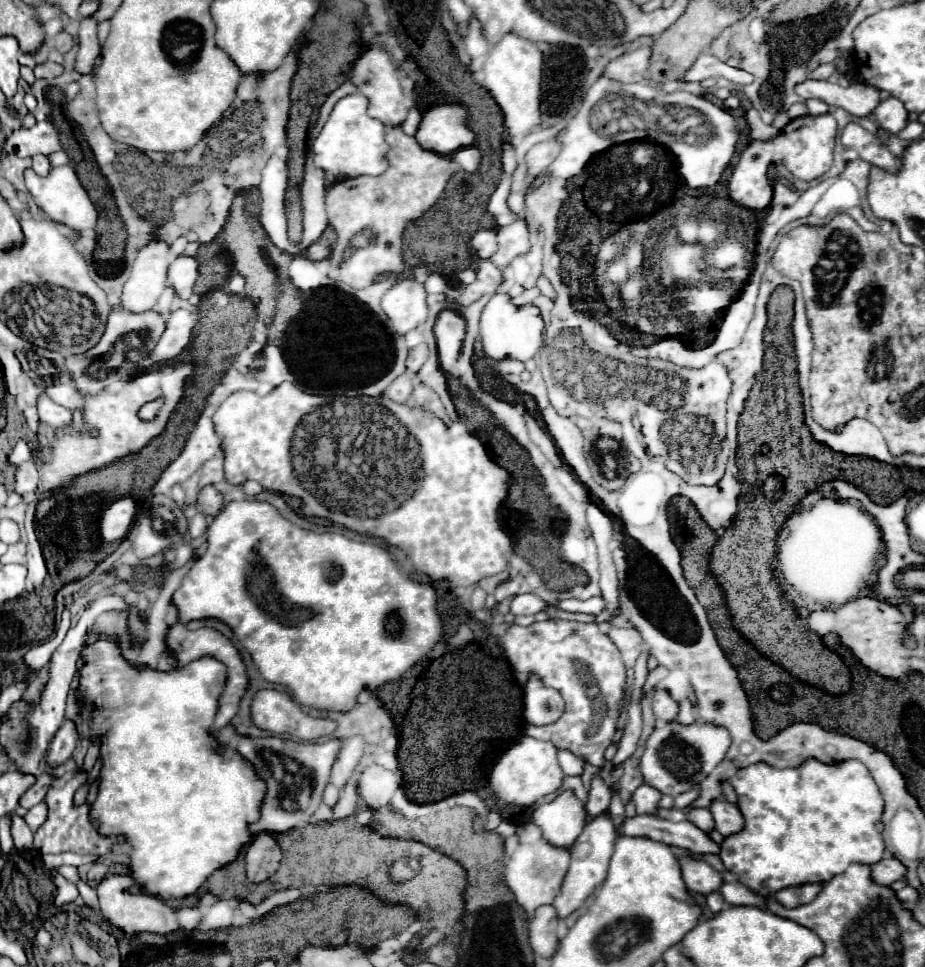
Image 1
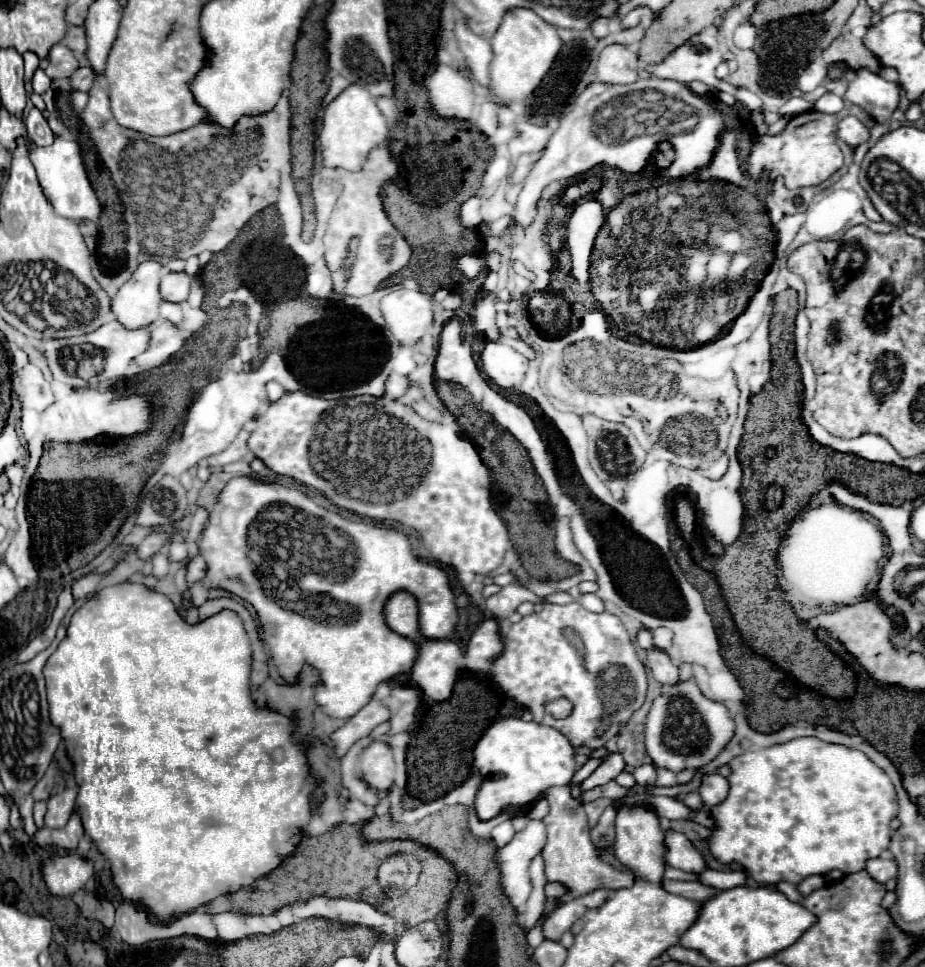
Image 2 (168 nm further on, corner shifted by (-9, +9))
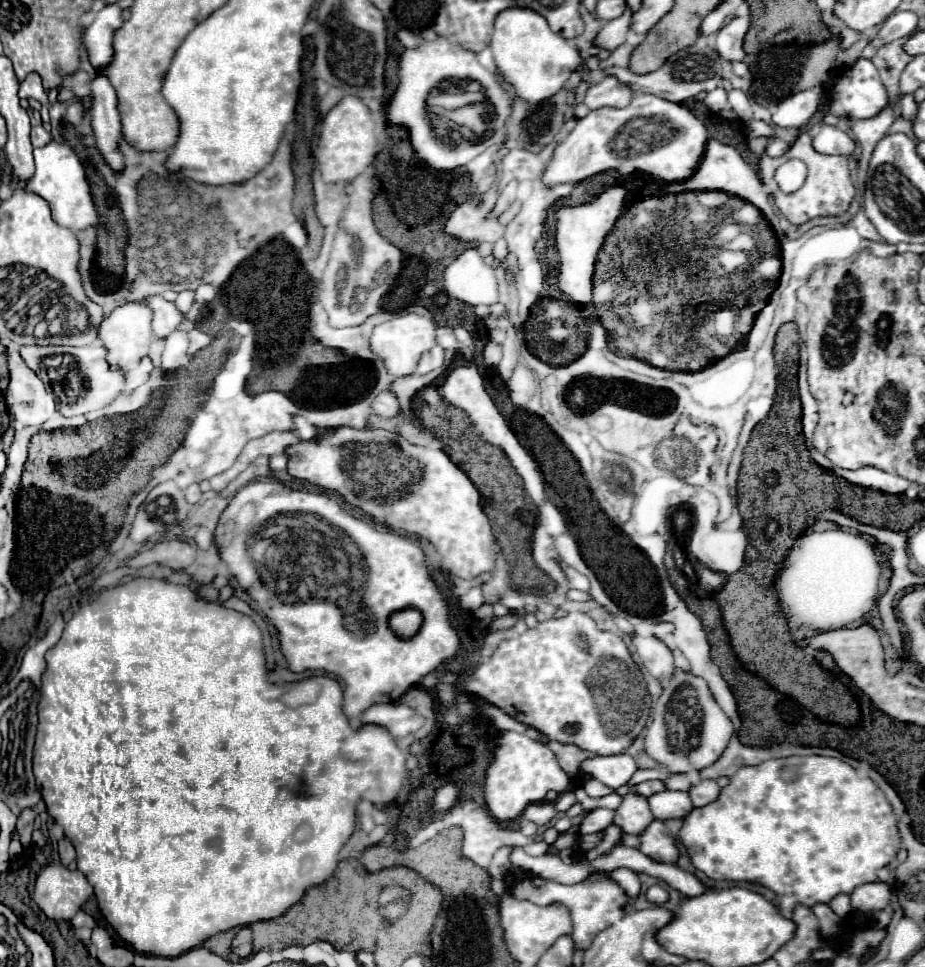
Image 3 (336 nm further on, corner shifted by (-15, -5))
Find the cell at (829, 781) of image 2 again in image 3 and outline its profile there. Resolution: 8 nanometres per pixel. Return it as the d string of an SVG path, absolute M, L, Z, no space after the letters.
M789 756L789 758L767 760L767 762L757 764L757 766L741 768L729 780L729 784L721 790L721 794L715 802L703 806L703 808L695 808L691 812L691 816L685 818L685 824L679 832L679 838L685 844L693 866L697 870L701 870L705 876L709 876L713 880L753 882L753 884L761 884L761 886L773 890L775 896L777 896L777 902L779 902L779 910L787 918L791 916L791 912L797 904L813 906L817 902L831 902L831 898L835 898L841 892L851 894L851 890L855 890L857 886L861 886L865 882L875 882L877 880L877 870L887 866L897 856L897 850L901 846L901 836L899 836L899 830L897 830L897 820L895 820L895 814L893 814L893 808L887 802L885 794L879 790L879 786L871 778L859 778L857 770L853 766L849 766L847 762L843 762L839 758L829 758L829 756Z

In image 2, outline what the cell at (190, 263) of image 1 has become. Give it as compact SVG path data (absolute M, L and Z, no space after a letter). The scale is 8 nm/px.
M163 272L161 274L161 296L165 302L183 302L189 296L191 278L183 272Z

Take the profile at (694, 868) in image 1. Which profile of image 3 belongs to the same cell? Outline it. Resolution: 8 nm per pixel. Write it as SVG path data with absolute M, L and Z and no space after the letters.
M653 820L651 826L645 830L643 836L639 836L641 840L641 852L657 862L665 862L665 864L677 864L679 860L679 848L677 842L673 840L671 832L665 828L665 824L661 820Z

